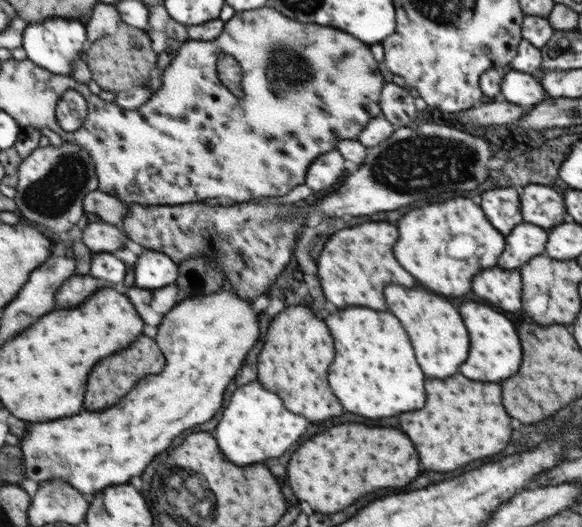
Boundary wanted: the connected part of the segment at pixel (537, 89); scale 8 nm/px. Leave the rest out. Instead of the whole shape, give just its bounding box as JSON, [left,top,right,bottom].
[500,70,547,108]

